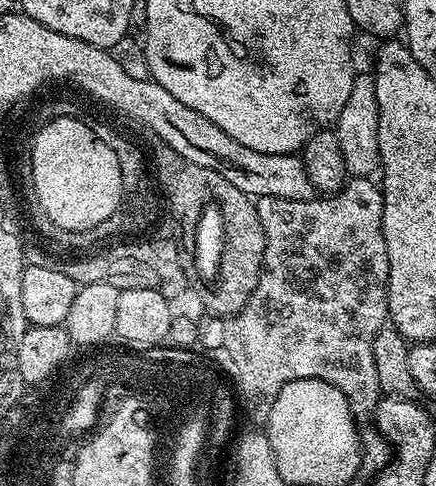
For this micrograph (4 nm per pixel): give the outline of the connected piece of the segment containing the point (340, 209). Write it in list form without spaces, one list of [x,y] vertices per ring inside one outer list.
[[[349,179],[341,191],[327,198],[287,200],[281,196],[261,196],[255,201],[266,234],[264,269],[250,302],[236,315],[221,319],[212,340],[221,358],[228,363],[242,412],[256,423],[253,425],[260,426],[267,421],[276,395],[287,383],[323,377],[322,366],[328,365],[324,356],[332,348],[352,344],[352,348],[360,348],[360,356],[368,356],[368,340],[374,342],[372,332],[377,335],[380,332],[376,324],[383,328],[389,323],[388,255],[382,226],[384,194],[381,185],[374,181]]]

